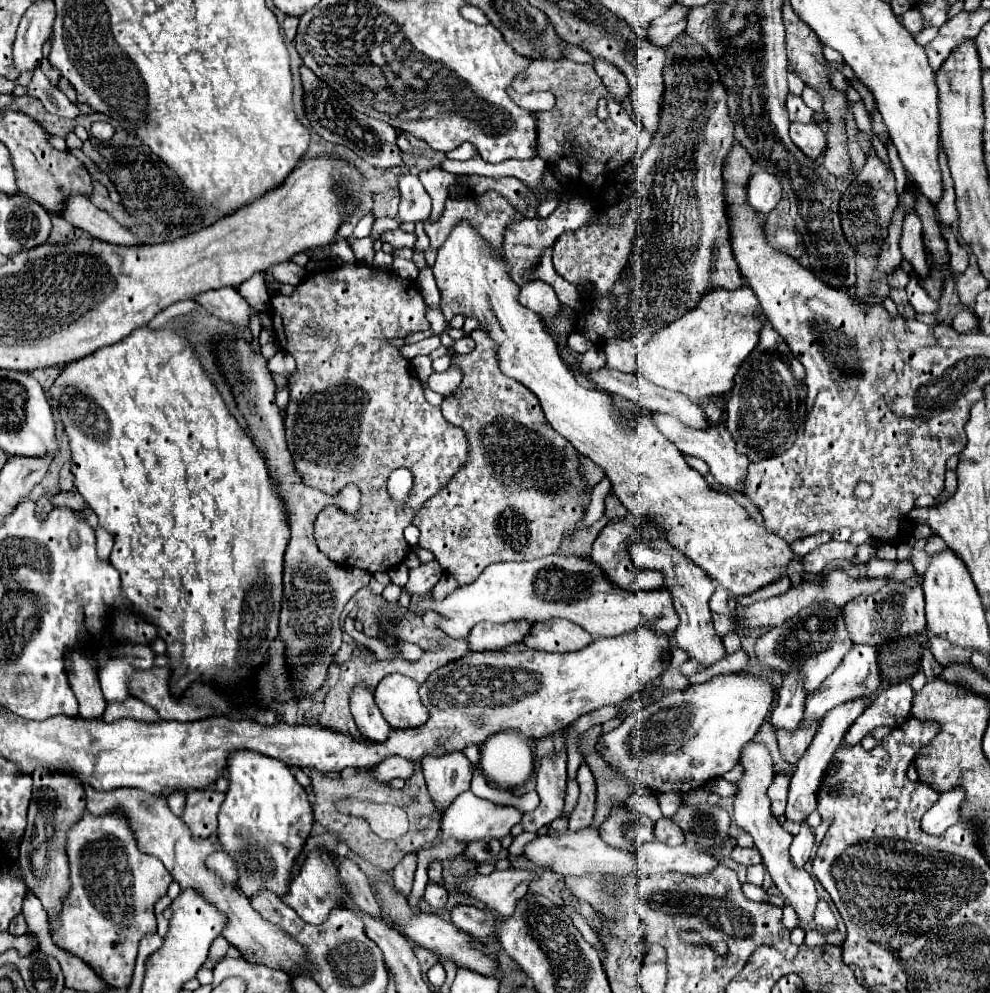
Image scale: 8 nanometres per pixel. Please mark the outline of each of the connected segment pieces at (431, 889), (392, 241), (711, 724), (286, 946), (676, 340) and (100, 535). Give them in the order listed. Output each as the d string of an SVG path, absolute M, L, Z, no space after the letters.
M429 883L427 889L425 889L425 899L427 899L427 903L429 903L435 911L437 911L439 907L441 910L446 908L448 897L449 891L447 891L443 885L439 885L439 883Z
M395 229L395 231L383 231L379 241L385 241L393 247L415 247L417 237L415 237L415 233L405 233L401 229Z
M751 673L715 675L705 683L687 685L681 691L665 693L657 703L631 713L615 731L603 735L605 761L619 773L627 775L633 787L647 787L655 793L675 791L689 793L703 787L707 781L731 771L741 757L745 743L749 743L775 701L775 689L767 677Z
M85 787L85 795L87 795L87 809L95 815L105 813L107 809L121 809L127 813L127 817L131 819L131 827L135 829L135 837L139 841L139 849L147 851L149 855L155 855L159 861L163 861L165 869L173 875L173 879L181 885L181 889L193 887L199 893L203 893L203 897L207 901L211 901L221 913L225 913L229 917L229 923L225 927L223 937L235 945L237 949L241 949L245 955L255 955L255 959L269 967L269 969L291 969L293 965L303 963L303 947L297 945L291 935L287 935L283 929L275 927L273 923L265 921L257 911L251 909L249 899L231 889L229 885L223 885L219 881L219 877L215 877L213 871L205 869L205 857L207 853L215 851L213 841L203 839L203 841L193 841L191 839L191 831L187 829L187 825L183 825L183 821L179 817L175 817L165 799L159 799L151 793L139 791L139 789L115 789L115 791L95 791L91 787Z
M751 287L711 289L703 295L697 309L669 323L639 349L639 375L691 399L731 391L739 365L759 341L763 329L761 315L761 305Z
M101 525L95 529L95 537L97 537L97 555L99 555L99 559L107 561L111 549L113 549L113 537L111 537L111 533L105 533L105 529Z

